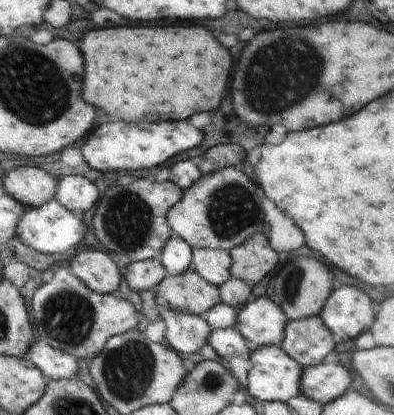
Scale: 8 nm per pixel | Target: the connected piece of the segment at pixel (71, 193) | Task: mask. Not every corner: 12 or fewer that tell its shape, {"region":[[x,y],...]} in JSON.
{"region":[[63,176],[55,199],[87,212],[99,199],[99,183]]}

